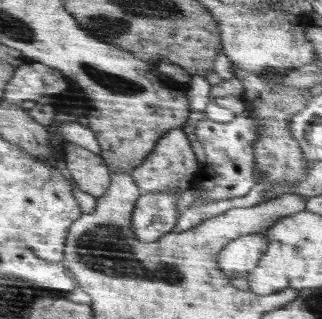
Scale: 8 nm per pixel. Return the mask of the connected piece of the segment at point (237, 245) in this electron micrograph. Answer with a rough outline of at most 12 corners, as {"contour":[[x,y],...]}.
{"contour":[[239,236],[222,250],[228,277],[246,276],[261,260],[267,238]]}

